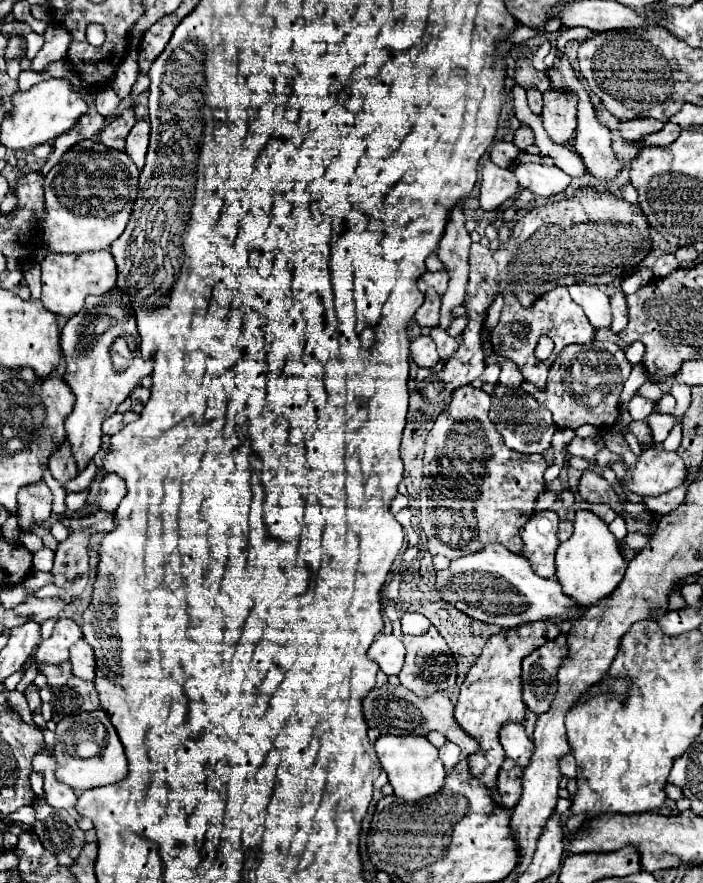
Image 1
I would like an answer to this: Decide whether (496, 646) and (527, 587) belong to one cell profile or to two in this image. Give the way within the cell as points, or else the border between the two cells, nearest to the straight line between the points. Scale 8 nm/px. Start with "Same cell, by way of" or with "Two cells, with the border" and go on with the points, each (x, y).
Two cells, with the border (503, 629), (515, 628), (516, 626), (524, 625), (526, 622), (537, 622), (540, 620), (549, 619), (553, 621)

